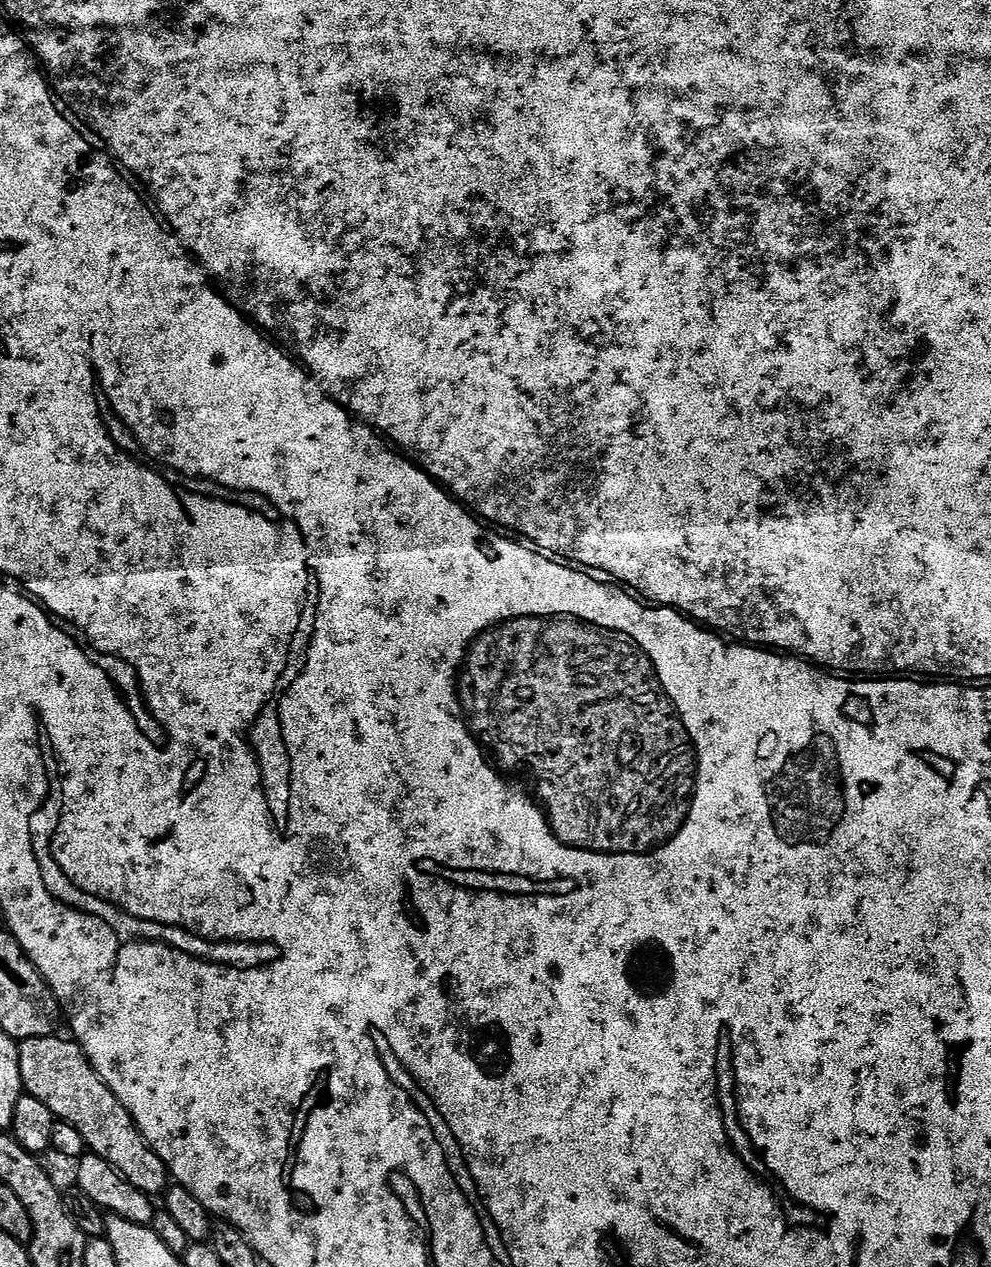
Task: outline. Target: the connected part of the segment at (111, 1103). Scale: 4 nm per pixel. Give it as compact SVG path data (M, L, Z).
M53 1034L19 1041L20 1073L24 1092L38 1098L38 1102L46 1102L46 1106L50 1106L50 1110L56 1115L57 1121L74 1126L74 1130L82 1134L87 1151L91 1155L100 1156L106 1162L110 1162L114 1170L121 1172L135 1188L142 1190L146 1195L159 1197L170 1184L167 1164L164 1164L156 1151L144 1141L144 1135L137 1130L136 1123L130 1118L126 1106L118 1102L118 1098L108 1089L104 1079L92 1069L92 1063L85 1058L79 1044L75 1039L67 1039L63 1040L60 1034Z

